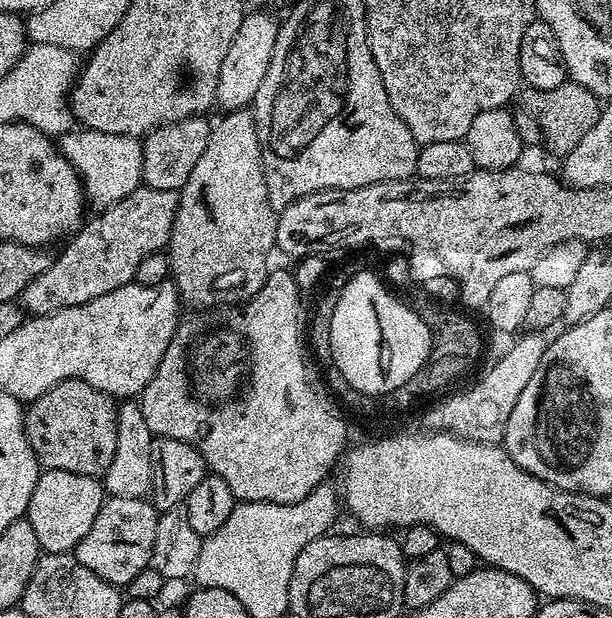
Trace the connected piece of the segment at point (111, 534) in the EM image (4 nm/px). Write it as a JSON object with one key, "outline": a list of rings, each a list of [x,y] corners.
{"outline":[[[108,496],[101,511],[97,511],[97,519],[93,519],[93,527],[89,527],[89,535],[75,545],[75,558],[85,563],[93,575],[101,575],[101,579],[113,586],[125,587],[150,566],[158,522],[159,513],[150,500]]]}

